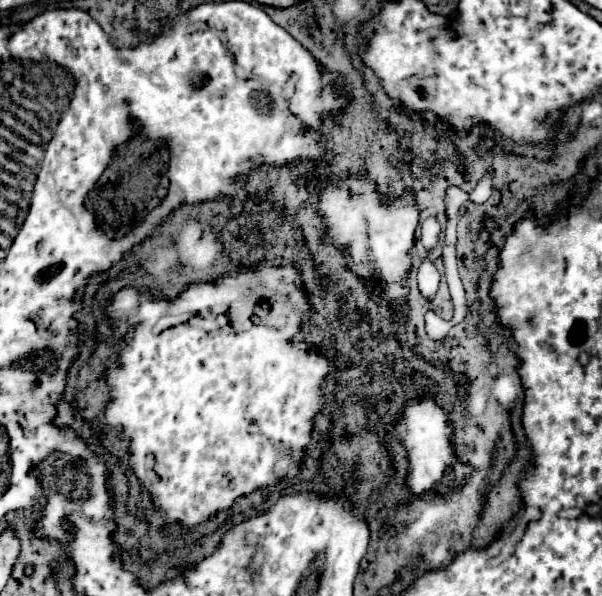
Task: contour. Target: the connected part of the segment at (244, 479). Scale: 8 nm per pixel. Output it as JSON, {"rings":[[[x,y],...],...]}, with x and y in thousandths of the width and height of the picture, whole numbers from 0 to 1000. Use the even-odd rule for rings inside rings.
{"rings":[[[492,446],[439,450],[432,456],[412,456],[409,450],[402,450],[395,466],[369,466],[362,477],[316,480],[289,507],[256,503],[249,490],[233,497],[229,487],[206,483],[196,493],[189,493],[183,510],[173,517],[176,527],[199,537],[199,554],[206,560],[206,570],[196,581],[196,597],[189,604],[183,604],[173,621],[173,631],[189,648],[186,674],[173,688],[173,708],[179,715],[206,715],[206,728],[216,735],[219,789],[239,809],[243,822],[249,826],[252,839],[259,842],[259,849],[266,852],[266,859],[272,862],[279,879],[289,872],[312,879],[312,883],[332,879],[332,876],[346,872],[352,862],[359,862],[362,856],[379,856],[392,836],[415,829],[432,815],[452,815],[462,809],[462,802],[492,799],[495,775],[505,772],[505,765],[508,765],[505,752],[515,742],[518,701],[538,678],[555,674],[555,668],[548,668],[548,661],[555,661],[555,654],[558,654],[558,641],[545,641],[535,648],[535,634],[542,634],[551,621],[551,614],[545,614],[545,601],[515,591],[508,577],[492,570],[492,560],[495,560],[492,544],[498,544],[505,537],[505,530],[515,523],[512,497],[505,490],[498,490],[498,483],[488,477],[492,466],[495,466]],[[252,765],[259,768],[259,779],[256,779],[256,792],[249,802],[249,768]]]}

